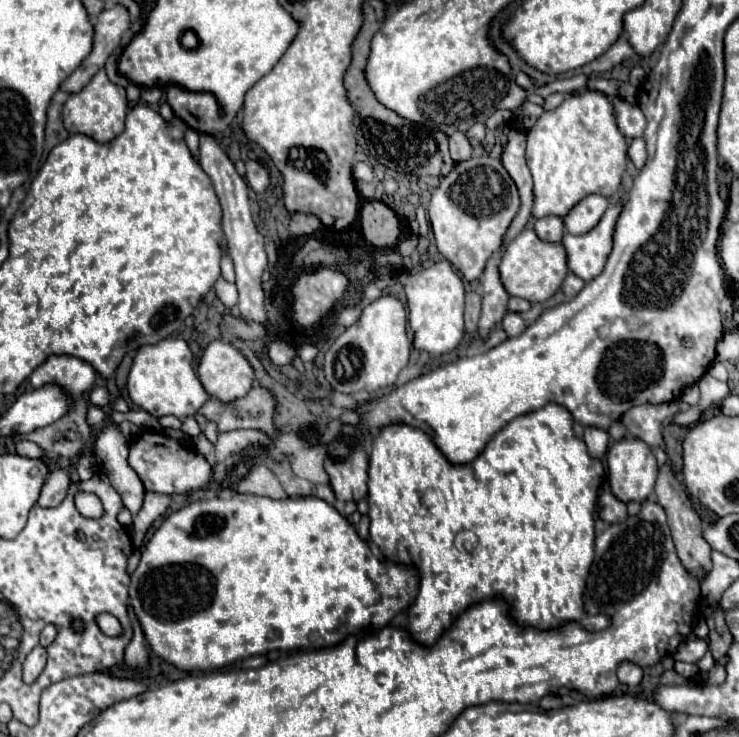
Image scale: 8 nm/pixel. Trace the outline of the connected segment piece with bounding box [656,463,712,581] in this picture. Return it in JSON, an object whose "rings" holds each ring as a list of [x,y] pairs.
{"rings":[[[666,463],[662,469],[660,469],[660,475],[656,479],[656,495],[658,495],[658,503],[664,507],[666,511],[666,517],[668,517],[668,525],[670,525],[670,531],[672,531],[672,537],[674,537],[674,545],[676,545],[676,551],[678,551],[678,557],[682,561],[682,565],[700,581],[706,579],[706,575],[710,573],[712,569],[712,559],[710,559],[710,545],[702,539],[702,519],[700,515],[694,511],[686,491],[682,489],[680,481],[676,479],[670,463]]]}

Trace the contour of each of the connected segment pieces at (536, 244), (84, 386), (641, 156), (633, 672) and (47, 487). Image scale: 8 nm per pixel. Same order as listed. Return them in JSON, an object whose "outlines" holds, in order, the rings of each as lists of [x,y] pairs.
{"outlines":[[[[524,229],[506,245],[500,265],[498,265],[498,273],[508,295],[528,299],[530,303],[544,303],[560,289],[568,273],[566,251],[560,243],[546,243],[538,239],[534,229]]],[[[48,357],[46,363],[36,367],[36,371],[30,375],[30,385],[34,389],[40,389],[48,383],[62,387],[62,391],[70,397],[82,395],[92,389],[96,379],[96,371],[86,363],[76,357]]],[[[636,137],[632,139],[630,147],[628,147],[628,155],[632,159],[632,163],[640,169],[644,163],[646,163],[646,143],[642,137]]],[[[620,663],[618,667],[618,679],[624,685],[640,685],[642,681],[642,667],[636,663]]],[[[56,469],[48,475],[48,479],[44,481],[44,487],[40,491],[38,497],[38,505],[40,507],[56,507],[62,503],[62,499],[68,493],[68,485],[70,485],[70,477],[66,469]]]]}

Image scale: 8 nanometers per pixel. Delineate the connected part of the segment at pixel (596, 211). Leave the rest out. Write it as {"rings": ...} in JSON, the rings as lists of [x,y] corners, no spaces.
{"rings":[[[588,195],[564,217],[566,231],[572,233],[572,235],[588,233],[592,227],[596,227],[596,223],[600,221],[600,217],[604,215],[606,209],[608,209],[608,199],[606,197]]]}

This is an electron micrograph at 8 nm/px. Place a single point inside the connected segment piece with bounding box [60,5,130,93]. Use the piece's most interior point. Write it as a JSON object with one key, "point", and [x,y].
{"point":[113,23]}

